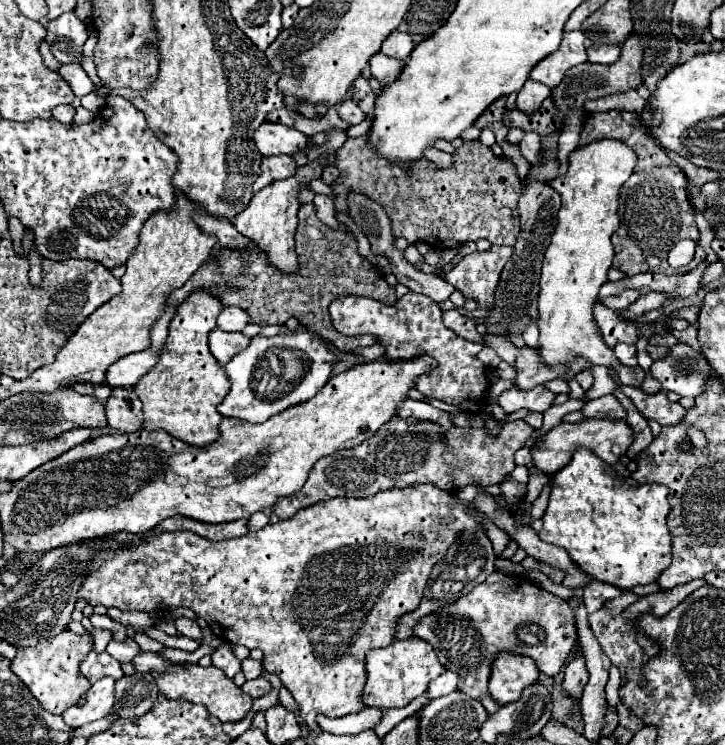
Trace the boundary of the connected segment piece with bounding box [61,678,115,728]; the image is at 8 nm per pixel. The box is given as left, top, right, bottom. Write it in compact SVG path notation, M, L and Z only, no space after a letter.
M101 678L97 680L89 690L87 690L87 698L83 704L75 704L69 706L61 716L63 720L71 726L83 726L89 724L93 720L99 720L107 714L107 710L111 710L115 696L113 696L113 688L115 688L115 680L113 678Z

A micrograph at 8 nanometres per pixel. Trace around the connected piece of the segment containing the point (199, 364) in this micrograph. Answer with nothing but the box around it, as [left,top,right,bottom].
[135,292,229,448]

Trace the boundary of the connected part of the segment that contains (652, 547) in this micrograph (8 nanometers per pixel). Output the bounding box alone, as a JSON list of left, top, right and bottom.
[539,448,671,590]

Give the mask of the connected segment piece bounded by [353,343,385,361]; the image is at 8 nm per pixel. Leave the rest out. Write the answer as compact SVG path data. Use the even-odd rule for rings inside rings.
M376 343L372 346L357 348L357 350L353 350L353 352L363 356L368 361L373 361L380 358L384 354L385 348Z

